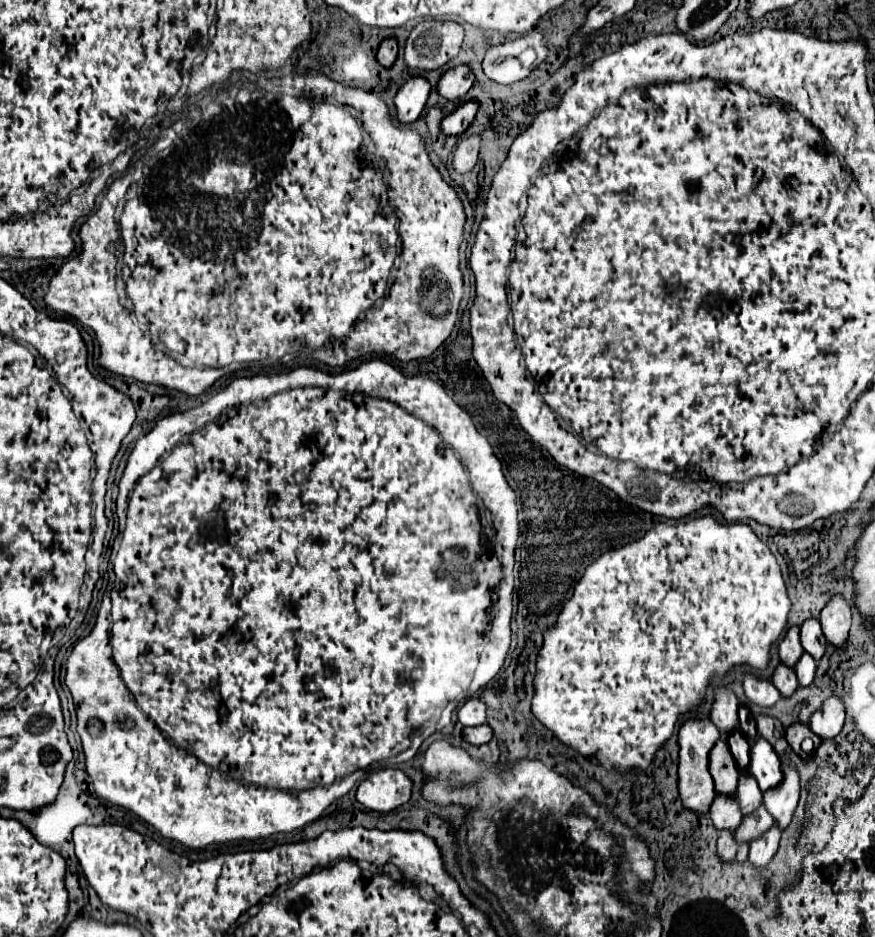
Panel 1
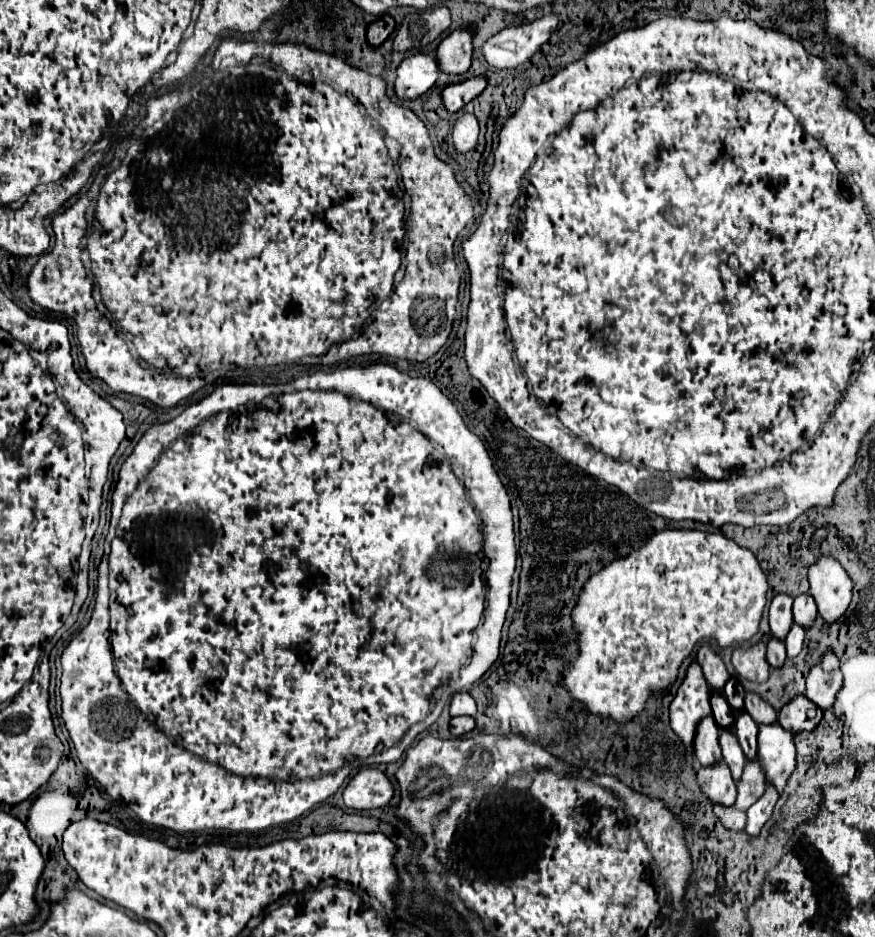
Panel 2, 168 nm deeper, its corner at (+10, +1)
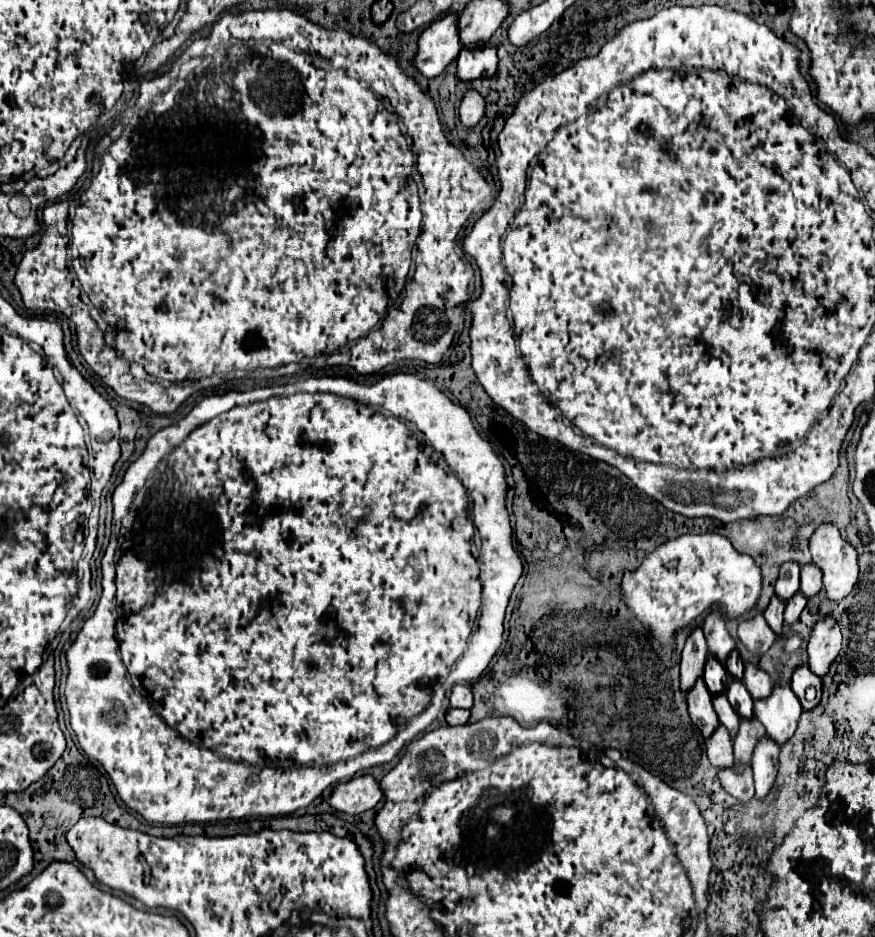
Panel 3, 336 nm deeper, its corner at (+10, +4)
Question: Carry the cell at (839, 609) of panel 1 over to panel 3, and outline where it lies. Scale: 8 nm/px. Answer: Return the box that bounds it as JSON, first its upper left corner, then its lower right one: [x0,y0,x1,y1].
[810,523,858,601]

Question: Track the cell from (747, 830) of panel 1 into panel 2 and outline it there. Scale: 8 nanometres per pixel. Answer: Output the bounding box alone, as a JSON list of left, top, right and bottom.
[734,756,764,810]

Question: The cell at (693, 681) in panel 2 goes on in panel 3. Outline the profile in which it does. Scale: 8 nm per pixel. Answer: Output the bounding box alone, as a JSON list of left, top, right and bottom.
[680,629,708,695]

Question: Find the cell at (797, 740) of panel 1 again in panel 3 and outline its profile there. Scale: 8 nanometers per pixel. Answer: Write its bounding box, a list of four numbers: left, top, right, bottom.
[792,665,822,711]

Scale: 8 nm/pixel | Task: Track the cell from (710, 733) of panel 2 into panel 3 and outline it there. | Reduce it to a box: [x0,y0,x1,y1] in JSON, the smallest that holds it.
[686,679,720,739]

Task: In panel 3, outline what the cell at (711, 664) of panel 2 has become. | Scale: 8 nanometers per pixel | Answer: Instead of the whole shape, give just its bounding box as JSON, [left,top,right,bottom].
[702,609,736,663]

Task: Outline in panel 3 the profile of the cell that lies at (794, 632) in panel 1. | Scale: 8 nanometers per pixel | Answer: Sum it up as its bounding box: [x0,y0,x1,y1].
[776,561,800,603]

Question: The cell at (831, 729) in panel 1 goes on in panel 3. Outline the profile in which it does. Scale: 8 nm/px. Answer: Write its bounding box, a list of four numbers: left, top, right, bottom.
[808,617,842,677]

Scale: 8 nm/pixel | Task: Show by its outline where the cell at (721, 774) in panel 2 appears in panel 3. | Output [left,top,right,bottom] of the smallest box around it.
[706,725,734,769]

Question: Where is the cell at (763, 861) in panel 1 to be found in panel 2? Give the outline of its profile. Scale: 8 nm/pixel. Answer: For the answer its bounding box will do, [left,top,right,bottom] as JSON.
[746,782,778,836]

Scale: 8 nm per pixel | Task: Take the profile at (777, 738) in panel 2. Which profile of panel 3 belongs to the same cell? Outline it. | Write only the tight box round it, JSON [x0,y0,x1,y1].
[754,685,802,747]

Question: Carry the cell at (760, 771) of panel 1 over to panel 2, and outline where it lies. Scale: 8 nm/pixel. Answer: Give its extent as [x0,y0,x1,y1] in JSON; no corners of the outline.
[734,710,758,758]

